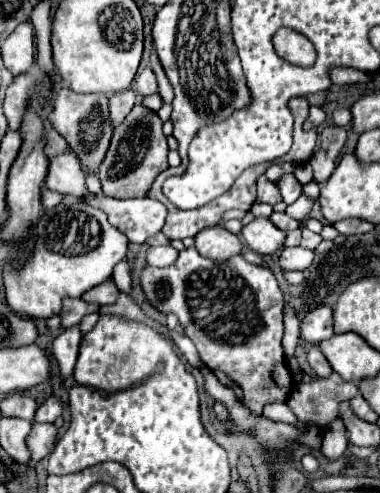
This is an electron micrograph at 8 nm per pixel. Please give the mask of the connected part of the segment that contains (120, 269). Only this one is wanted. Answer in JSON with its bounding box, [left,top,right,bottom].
[112,260,130,296]

